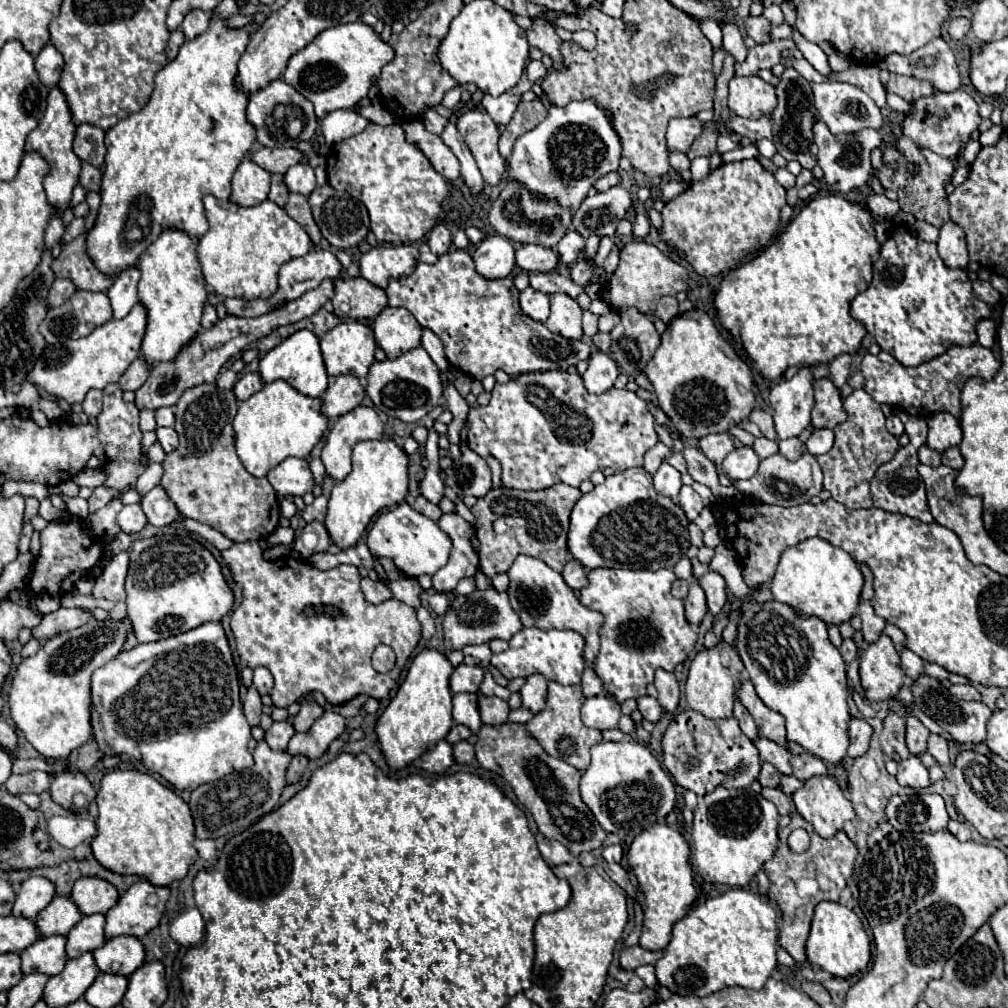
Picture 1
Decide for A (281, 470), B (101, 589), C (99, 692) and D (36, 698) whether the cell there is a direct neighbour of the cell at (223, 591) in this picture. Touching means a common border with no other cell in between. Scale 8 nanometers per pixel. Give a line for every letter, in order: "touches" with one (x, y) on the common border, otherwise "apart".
A: apart
B: touches (126, 576)
C: touches (180, 632)
D: touches (131, 623)

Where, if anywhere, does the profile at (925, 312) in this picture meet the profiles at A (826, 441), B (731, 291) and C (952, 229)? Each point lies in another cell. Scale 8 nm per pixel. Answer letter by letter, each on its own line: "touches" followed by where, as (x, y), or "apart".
A: apart
B: touches (852, 316)
C: touches (944, 262)

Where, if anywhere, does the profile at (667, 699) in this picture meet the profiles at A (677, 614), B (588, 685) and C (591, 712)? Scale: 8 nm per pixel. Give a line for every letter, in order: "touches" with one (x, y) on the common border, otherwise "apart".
A: touches (661, 669)
B: apart
C: apart

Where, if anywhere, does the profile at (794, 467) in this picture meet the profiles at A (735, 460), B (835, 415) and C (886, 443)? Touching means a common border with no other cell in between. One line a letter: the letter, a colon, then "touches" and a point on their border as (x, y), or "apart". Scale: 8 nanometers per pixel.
A: touches (750, 476)
B: apart
C: touches (821, 472)

